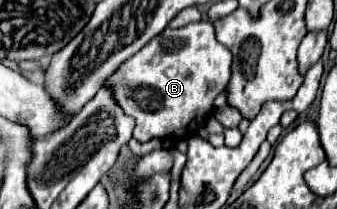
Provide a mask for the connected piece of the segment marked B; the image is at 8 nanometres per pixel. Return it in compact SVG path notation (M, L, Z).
M200 20L176 30L166 28L162 36L156 36L154 40L150 40L150 44L146 44L146 48L130 56L130 60L124 60L120 68L104 82L104 86L110 88L112 98L124 110L124 114L136 120L132 136L138 142L148 142L152 138L158 138L158 140L190 138L196 134L196 130L204 128L206 112L212 110L214 98L228 84L230 64L232 64L232 54L226 46L218 44L214 36L214 26L210 22Z

